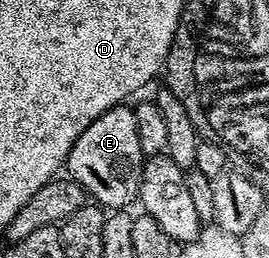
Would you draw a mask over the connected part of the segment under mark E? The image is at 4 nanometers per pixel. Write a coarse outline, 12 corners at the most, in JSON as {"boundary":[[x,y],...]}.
{"boundary":[[132,107],[106,109],[66,171],[99,206],[137,202],[145,158]]}

